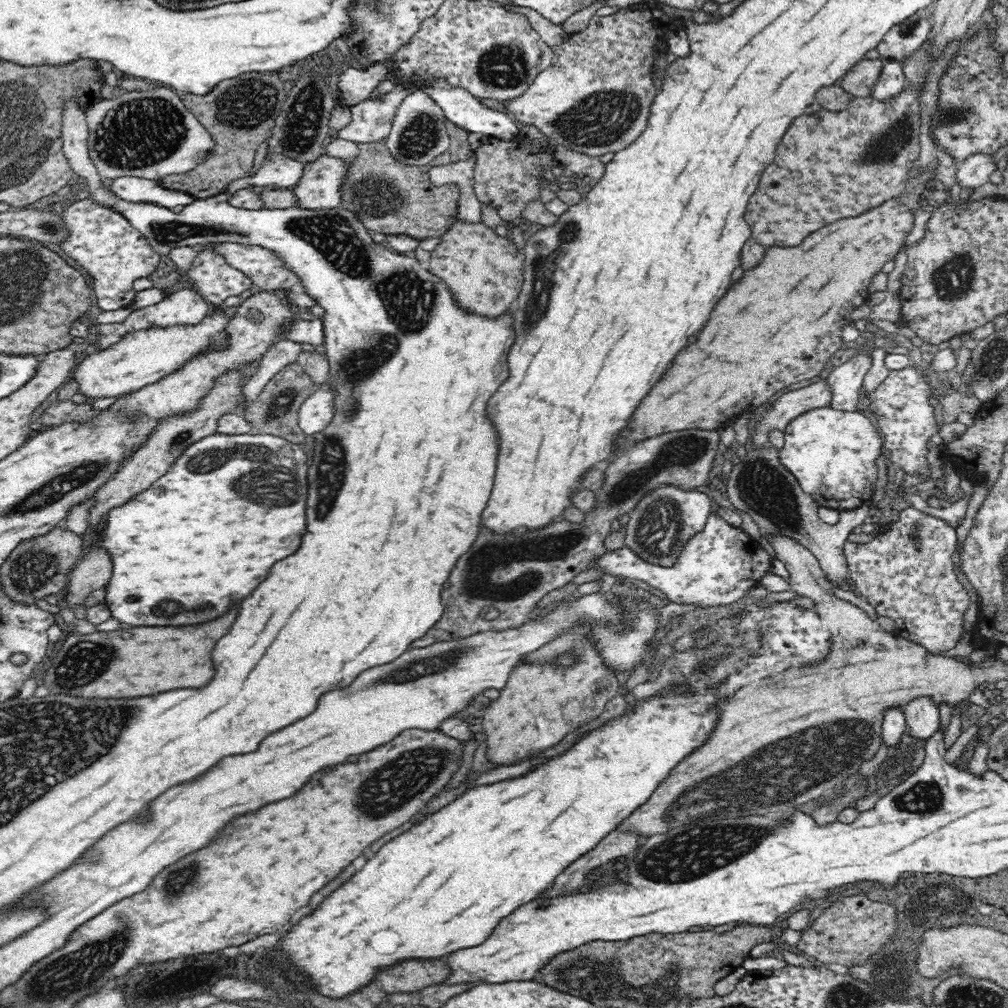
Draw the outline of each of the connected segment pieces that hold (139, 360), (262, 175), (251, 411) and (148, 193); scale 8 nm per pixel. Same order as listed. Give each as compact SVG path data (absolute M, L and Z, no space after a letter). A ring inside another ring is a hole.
M220 308L206 315L196 326L152 326L130 332L114 345L88 355L76 365L73 378L78 382L78 392L87 397L87 402L93 403L102 398L120 398L154 384L164 376L180 370L192 358L202 356L210 347L215 345L215 348L226 348L229 318L230 312Z
M267 154L261 168L246 178L233 180L225 190L230 197L236 190L246 188L248 184L270 188L293 188L300 182L304 164L283 154Z
M301 361L294 362L279 370L274 378L271 378L264 386L264 390L259 394L256 401L244 408L242 416L252 425L252 433L274 434L277 437L286 438L288 442L302 444L304 442L304 432L298 424L298 411L300 405L312 396L321 384L314 382L309 374L303 369ZM298 428L298 430L292 430ZM290 434L290 438L288 438Z
M138 177L114 179L108 189L122 200L134 203L150 202L168 209L175 206L186 206L196 200L185 192L164 188L159 181Z

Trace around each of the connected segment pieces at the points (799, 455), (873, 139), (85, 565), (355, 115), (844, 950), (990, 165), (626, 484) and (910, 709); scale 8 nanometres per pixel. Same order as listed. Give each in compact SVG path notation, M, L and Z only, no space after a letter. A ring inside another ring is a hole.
M820 407L809 410L793 418L783 430L785 445L778 451L780 463L792 472L802 490L814 497L820 507L833 508L839 512L866 504L878 482L876 460L883 451L883 437L872 425L872 419L857 411L836 410L832 407Z
M907 84L898 96L888 98L888 100L878 100L871 95L868 97L853 97L846 110L829 111L820 109L812 114L804 114L796 118L784 133L782 142L776 149L773 162L766 167L766 170L763 170L756 192L750 197L747 211L745 212L745 221L750 225L752 239L758 242L758 244L764 244L764 246L798 246L806 236L810 236L812 232L824 228L826 224L832 224L832 222L836 222L840 218L850 218L850 216L864 214L866 210L876 208L882 202L900 196L904 192L904 182L909 179L913 162L917 159L917 154L920 154L919 136L921 120L918 95L919 90L915 90L911 84Z
M96 548L89 552L68 573L65 601L71 610L76 606L85 606L86 598L99 588L105 587L112 576L112 560L106 552Z
M396 84L378 101L372 97L351 107L351 122L339 130L338 138L350 142L369 143L385 139L391 131L392 118L403 98L414 92L414 87Z
M864 893L845 896L824 909L810 927L801 931L797 948L809 956L829 964L861 965L892 940L898 929L896 907L886 902L874 902Z
M974 153L966 160L957 161L956 183L961 188L978 188L990 180L996 169L992 153Z
M678 430L666 432L656 438L648 438L626 448L620 456L606 470L606 480L602 488L595 491L595 503L590 510L585 511L584 521L571 522L560 520L549 522L539 529L524 529L513 533L494 533L488 527L481 526L478 538L472 546L458 558L454 568L450 571L448 588L442 589L441 601L444 607L442 616L424 633L422 638L411 642L410 649L424 648L432 643L452 639L466 638L472 634L490 632L493 630L508 630L518 628L535 614L533 611L536 603L551 590L556 590L568 584L583 570L590 568L591 564L601 555L607 553L607 546L603 544L608 532L608 524L618 519L622 514L629 513L638 501L648 491L653 491L657 486L676 485L684 490L694 491L697 486L704 485L708 472L712 468L712 461L718 452L720 434L716 430ZM492 606L498 610L494 620L487 620L480 615L482 608Z
M918 697L916 700L912 699L908 706L904 706L904 714L906 714L906 724L910 728L910 734L914 738L930 738L938 730L938 708L934 706L932 697Z

